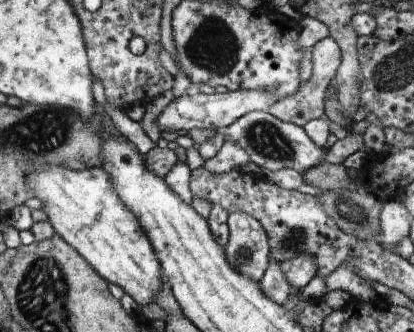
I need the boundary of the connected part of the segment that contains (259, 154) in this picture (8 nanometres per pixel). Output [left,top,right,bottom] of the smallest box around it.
[222,110,325,173]

